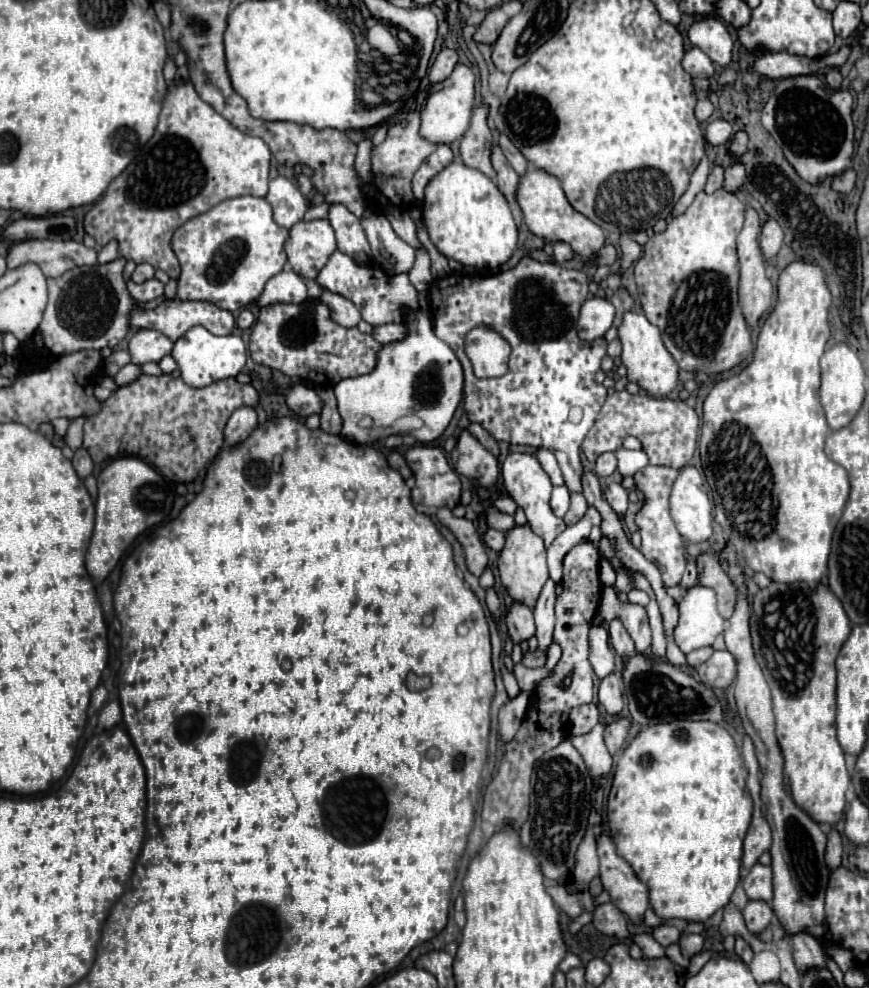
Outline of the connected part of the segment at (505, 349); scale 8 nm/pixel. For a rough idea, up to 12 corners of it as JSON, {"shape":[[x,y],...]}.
{"shape":[[490,326],[466,334],[478,378],[508,370],[510,344]]}

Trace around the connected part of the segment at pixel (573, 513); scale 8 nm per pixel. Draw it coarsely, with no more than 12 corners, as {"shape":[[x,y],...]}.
{"shape":[[582,494],[570,496],[570,510],[564,516],[566,526],[584,516],[588,504]]}

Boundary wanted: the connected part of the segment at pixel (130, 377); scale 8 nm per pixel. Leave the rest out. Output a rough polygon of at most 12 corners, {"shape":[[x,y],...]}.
{"shape":[[126,366],[114,376],[118,386],[134,382],[142,376],[142,368]]}

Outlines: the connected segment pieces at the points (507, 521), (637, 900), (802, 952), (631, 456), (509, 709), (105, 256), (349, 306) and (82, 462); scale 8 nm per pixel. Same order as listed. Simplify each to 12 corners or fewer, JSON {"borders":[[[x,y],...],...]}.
{"borders":[[[494,508],[486,510],[488,524],[510,532],[516,526],[512,516]],[[612,836],[598,840],[600,878],[612,902],[640,922],[648,888],[616,854]],[[792,934],[800,972],[824,966],[822,946],[812,934]],[[620,448],[618,472],[634,476],[648,464],[642,450]],[[520,692],[498,716],[502,742],[512,742],[532,694]],[[108,242],[98,252],[98,262],[116,260],[120,256],[118,242]],[[324,290],[320,300],[334,322],[358,326],[360,310],[344,296]],[[84,448],[74,452],[72,466],[84,480],[92,474],[92,460]]]}

